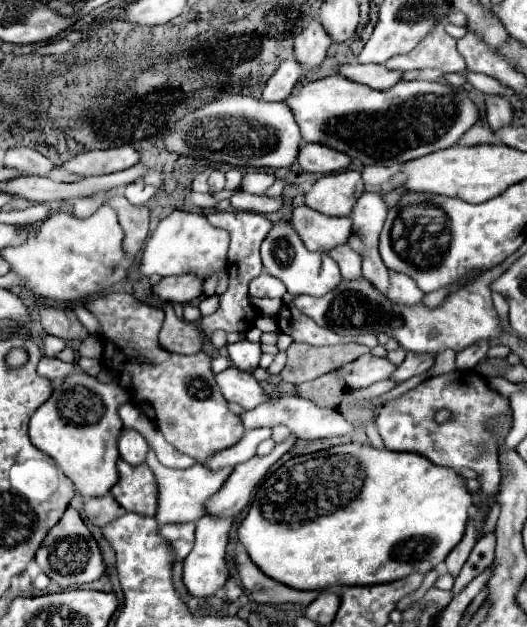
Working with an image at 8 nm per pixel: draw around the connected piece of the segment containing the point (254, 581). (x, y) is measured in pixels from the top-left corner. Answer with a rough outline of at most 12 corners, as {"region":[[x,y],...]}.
{"region":[[237,543],[235,561],[257,603],[309,605],[321,591],[291,589],[267,577]]}

